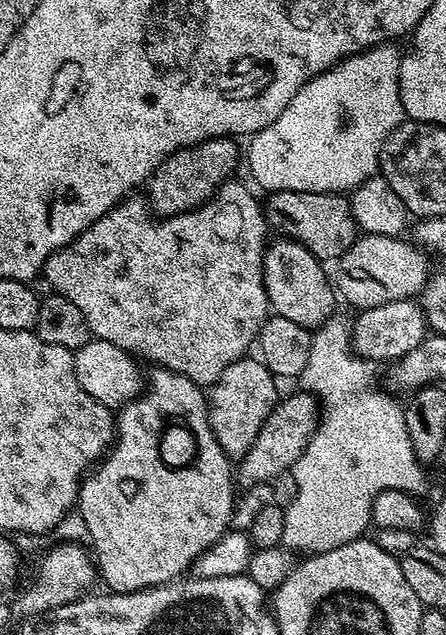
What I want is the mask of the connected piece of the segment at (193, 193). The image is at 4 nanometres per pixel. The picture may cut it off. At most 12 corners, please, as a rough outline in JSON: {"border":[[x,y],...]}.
{"border":[[215,136],[146,181],[160,218],[201,208],[237,175],[242,148]]}

